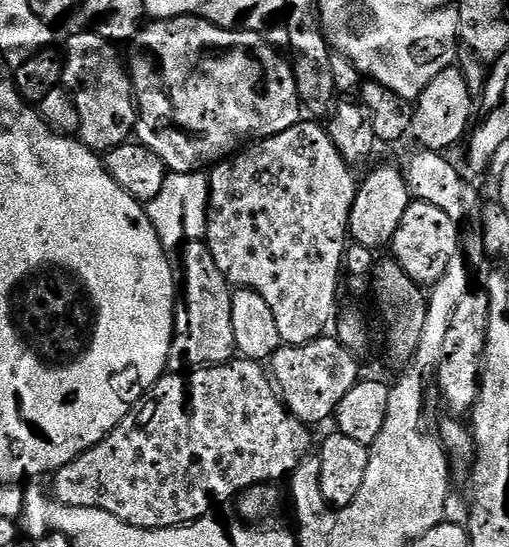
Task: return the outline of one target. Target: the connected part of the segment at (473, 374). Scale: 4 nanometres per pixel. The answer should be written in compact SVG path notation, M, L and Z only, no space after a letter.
M484 292L466 294L460 304L456 304L456 312L452 312L452 324L448 324L448 333L444 340L442 357L436 367L438 390L442 393L442 402L451 410L451 415L466 416L474 409L474 401L478 398L478 387L482 377L482 357L486 347L486 333L488 332L488 296Z

